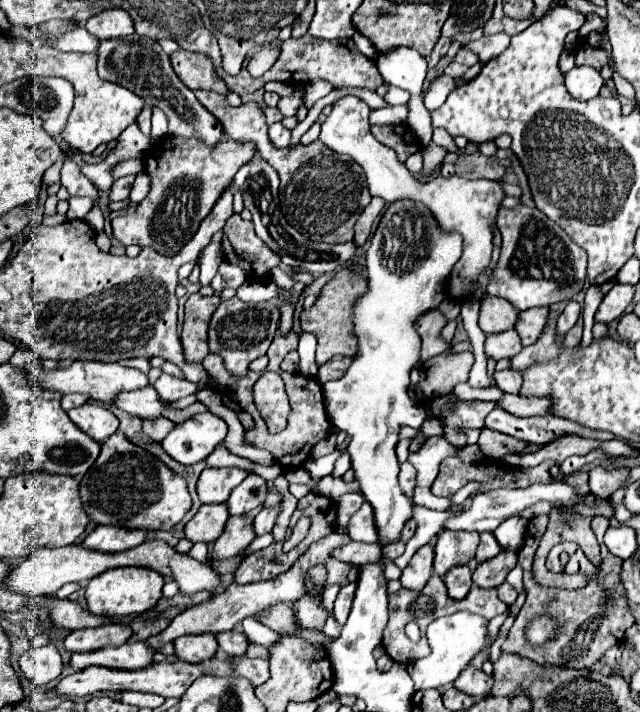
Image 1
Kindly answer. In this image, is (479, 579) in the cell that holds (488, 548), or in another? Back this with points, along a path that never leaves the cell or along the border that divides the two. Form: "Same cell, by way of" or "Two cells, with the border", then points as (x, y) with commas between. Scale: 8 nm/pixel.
Two cells, with the border (479, 564), (488, 561), (488, 559), (493, 559), (503, 550)

